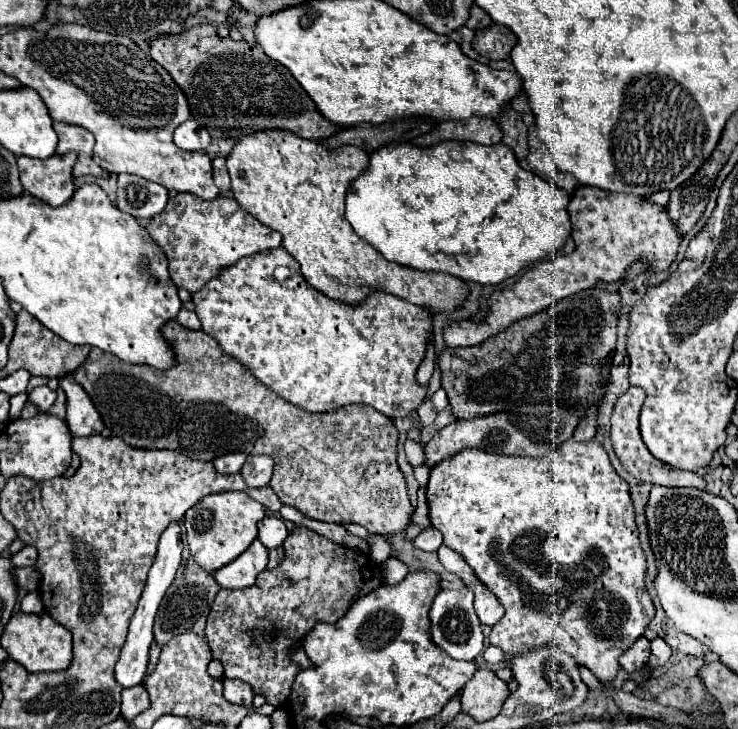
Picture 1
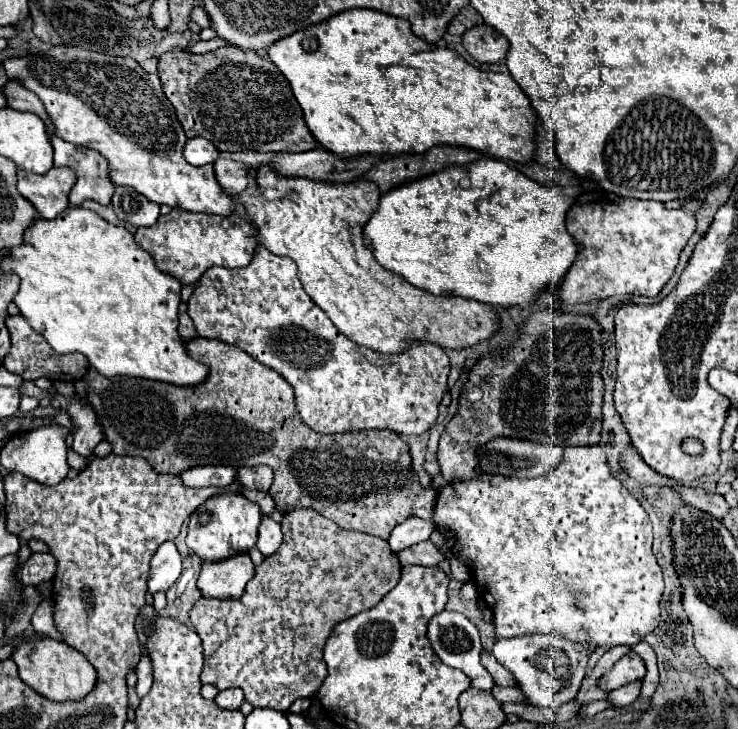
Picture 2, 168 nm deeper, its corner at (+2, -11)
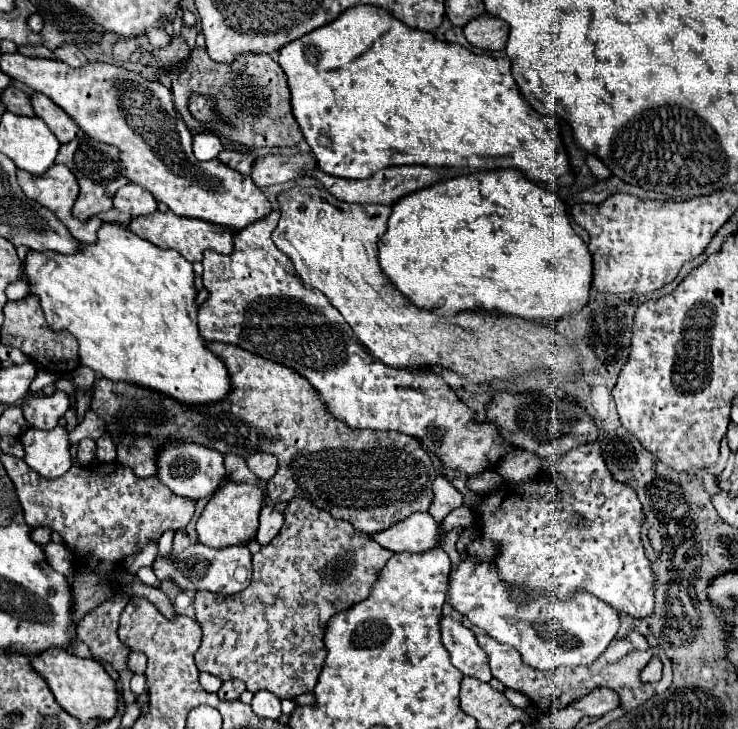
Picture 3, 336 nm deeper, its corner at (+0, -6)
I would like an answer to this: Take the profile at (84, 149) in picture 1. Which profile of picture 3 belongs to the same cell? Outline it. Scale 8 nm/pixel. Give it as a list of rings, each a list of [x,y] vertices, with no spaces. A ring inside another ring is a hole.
[[[80,138],[80,140],[72,140],[68,144],[62,144],[58,150],[56,162],[68,166],[78,180],[80,194],[78,194],[76,204],[72,206],[72,216],[78,218],[80,222],[88,222],[92,216],[110,210],[114,194],[122,186],[128,184],[126,170],[120,162],[120,156],[118,156],[118,148],[102,144],[102,142],[92,140],[92,138]]]

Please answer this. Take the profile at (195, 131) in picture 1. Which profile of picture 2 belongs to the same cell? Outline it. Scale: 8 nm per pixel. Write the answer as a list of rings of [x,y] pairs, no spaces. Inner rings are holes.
[[[188,139],[184,145],[184,159],[196,167],[214,163],[218,159],[218,149],[206,139]]]

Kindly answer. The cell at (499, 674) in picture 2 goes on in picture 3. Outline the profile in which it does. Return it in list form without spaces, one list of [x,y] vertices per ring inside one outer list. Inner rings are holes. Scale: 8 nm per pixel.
[[[631,631],[625,637],[613,640],[599,656],[598,662],[592,662],[590,666],[558,666],[550,672],[542,672],[542,670],[534,670],[532,666],[526,666],[522,662],[522,656],[518,654],[518,650],[496,642],[488,634],[478,636],[478,644],[488,656],[492,676],[498,678],[506,688],[526,694],[530,698],[532,706],[536,710],[544,710],[544,712],[556,712],[560,708],[566,708],[572,702],[576,702],[578,698],[586,696],[588,692],[592,692],[594,688],[600,688],[600,686],[612,688],[620,696],[620,708],[624,712],[630,712],[630,710],[638,708],[642,702],[646,702],[648,698],[652,698],[654,694],[662,694],[672,684],[672,664],[664,656],[662,648],[648,646],[647,639],[636,631]],[[654,650],[664,662],[664,676],[656,684],[644,684],[644,682],[640,682],[640,670],[650,662],[650,658],[654,656]]]

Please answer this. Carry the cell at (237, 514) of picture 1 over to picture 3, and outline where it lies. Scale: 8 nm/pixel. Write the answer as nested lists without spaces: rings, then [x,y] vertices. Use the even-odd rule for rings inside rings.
[[[226,482],[222,484],[212,498],[208,500],[196,530],[198,530],[198,542],[210,546],[210,548],[228,548],[234,544],[248,544],[256,538],[258,530],[258,516],[264,504],[264,492],[260,486],[244,484],[244,482]]]

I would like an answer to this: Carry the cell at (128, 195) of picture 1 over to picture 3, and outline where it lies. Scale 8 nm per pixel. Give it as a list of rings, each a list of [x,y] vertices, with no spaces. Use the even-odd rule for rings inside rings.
[[[126,184],[114,196],[114,208],[130,216],[146,216],[156,210],[154,196],[136,184]]]

